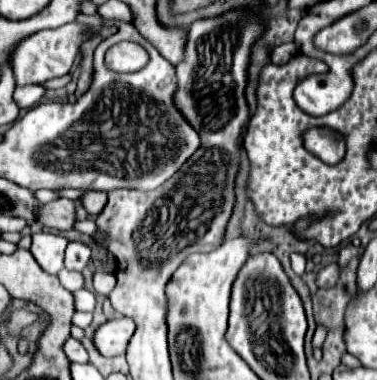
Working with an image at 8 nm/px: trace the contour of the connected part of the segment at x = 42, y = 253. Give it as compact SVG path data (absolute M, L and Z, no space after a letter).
M33 233L33 243L31 243L31 255L35 261L39 261L39 267L45 269L51 275L57 275L63 269L63 253L67 247L67 239L55 233Z

